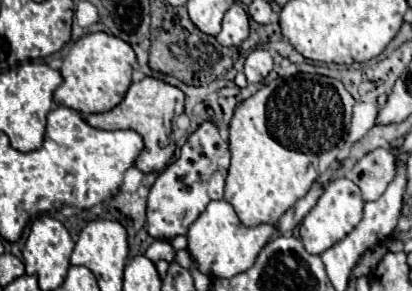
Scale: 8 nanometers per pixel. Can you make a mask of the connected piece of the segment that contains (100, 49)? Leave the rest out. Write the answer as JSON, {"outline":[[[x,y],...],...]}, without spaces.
{"outline":[[[88,33],[76,43],[72,43],[70,53],[64,57],[64,65],[60,69],[64,81],[54,91],[54,103],[80,111],[82,115],[106,113],[124,99],[130,87],[134,65],[136,53],[126,41],[106,33]]]}

